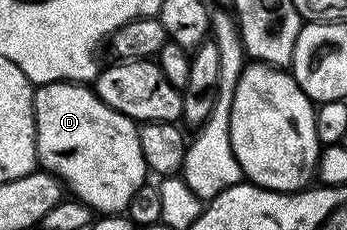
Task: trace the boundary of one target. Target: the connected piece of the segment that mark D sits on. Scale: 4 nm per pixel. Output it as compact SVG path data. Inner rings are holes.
M54 81L48 85L38 86L34 90L34 106L38 164L46 172L58 177L70 192L72 189L75 192L72 193L74 200L83 201L96 214L127 211L135 192L142 187L143 180L149 177L145 155L141 155L139 125L116 109L110 109L97 96L94 88L73 81Z

